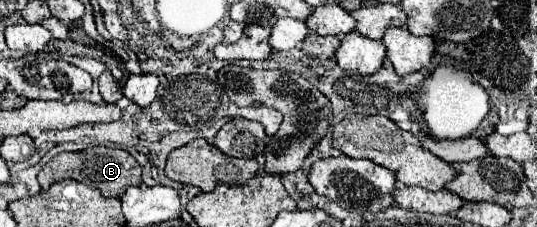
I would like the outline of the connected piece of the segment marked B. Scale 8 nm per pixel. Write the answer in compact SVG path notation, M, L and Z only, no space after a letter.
M89 147L79 153L59 153L39 171L39 185L43 187L43 191L47 191L53 183L63 179L75 179L79 183L95 187L103 193L103 197L121 197L127 187L141 185L141 167L133 155L121 149Z

